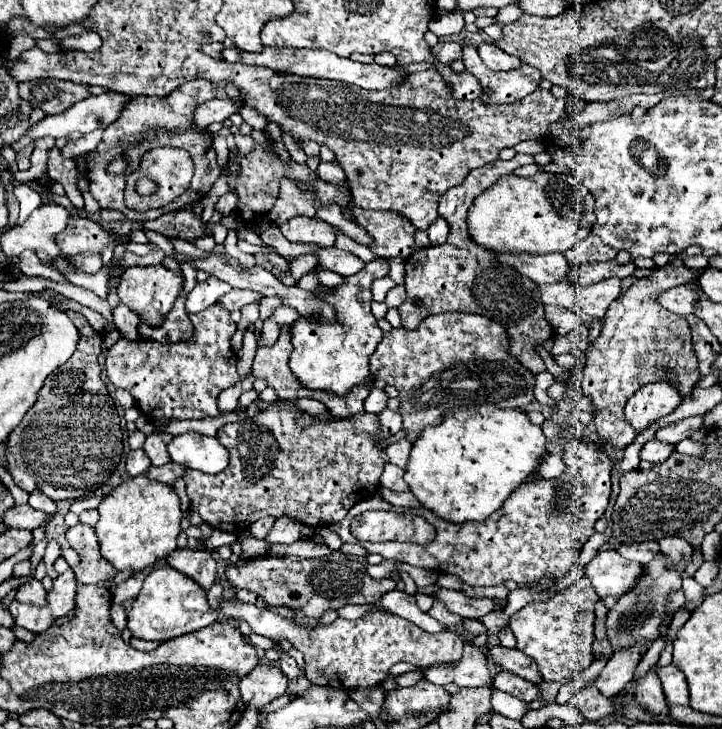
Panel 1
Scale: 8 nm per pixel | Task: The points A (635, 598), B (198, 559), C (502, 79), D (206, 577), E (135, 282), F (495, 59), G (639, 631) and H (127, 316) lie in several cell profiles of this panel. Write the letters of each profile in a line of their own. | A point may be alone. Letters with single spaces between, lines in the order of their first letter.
A G
B D
C
E
F
H

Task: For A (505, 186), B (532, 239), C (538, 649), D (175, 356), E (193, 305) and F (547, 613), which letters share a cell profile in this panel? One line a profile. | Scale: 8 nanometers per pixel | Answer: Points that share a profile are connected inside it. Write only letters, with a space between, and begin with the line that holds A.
A B
C F
D
E

